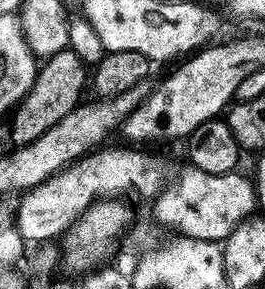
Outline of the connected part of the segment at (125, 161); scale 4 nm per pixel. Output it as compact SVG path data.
M106 148L94 151L62 172L56 173L44 184L38 184L37 187L22 193L23 201L19 204L19 212L17 208L17 223L24 241L31 243L32 240L35 246L55 242L55 239L58 241L64 234L70 233L82 216L99 201L111 202L119 198L115 196L124 196L127 200L148 200L151 202L168 187L169 178L167 180L167 175L170 174L171 168L161 157L150 156L147 152L130 152L127 148Z

